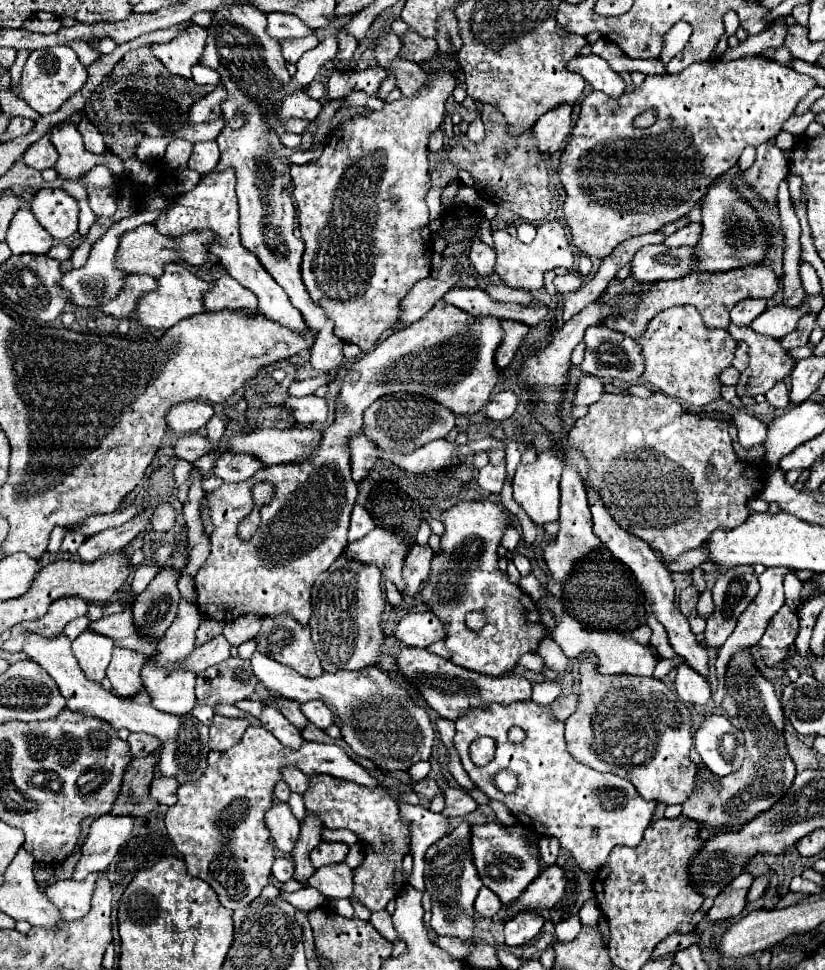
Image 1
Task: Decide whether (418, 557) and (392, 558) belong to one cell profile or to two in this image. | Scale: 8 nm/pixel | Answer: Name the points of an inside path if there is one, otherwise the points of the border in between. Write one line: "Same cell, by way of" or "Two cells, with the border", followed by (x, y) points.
Two cells, with the border (402, 594), (402, 591), (406, 589), (406, 581), (402, 579), (401, 570), (404, 559), (411, 549), (411, 544)

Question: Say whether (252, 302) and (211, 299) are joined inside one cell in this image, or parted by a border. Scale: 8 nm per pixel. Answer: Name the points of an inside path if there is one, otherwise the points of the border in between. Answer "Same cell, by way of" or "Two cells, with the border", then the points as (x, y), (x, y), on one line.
Same cell, by way of (250, 302)

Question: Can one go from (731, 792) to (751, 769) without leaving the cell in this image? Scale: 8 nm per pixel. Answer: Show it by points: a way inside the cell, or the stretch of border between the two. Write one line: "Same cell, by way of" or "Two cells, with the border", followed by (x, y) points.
Same cell, by way of (742, 782)

